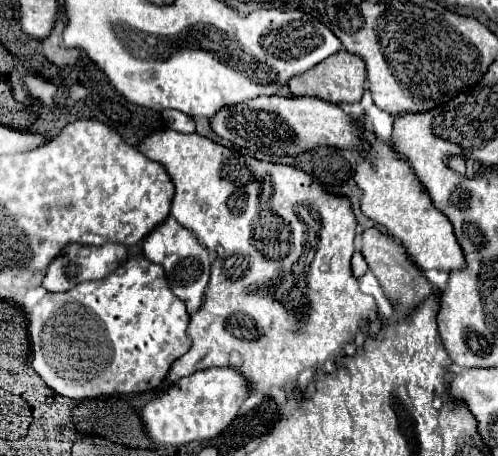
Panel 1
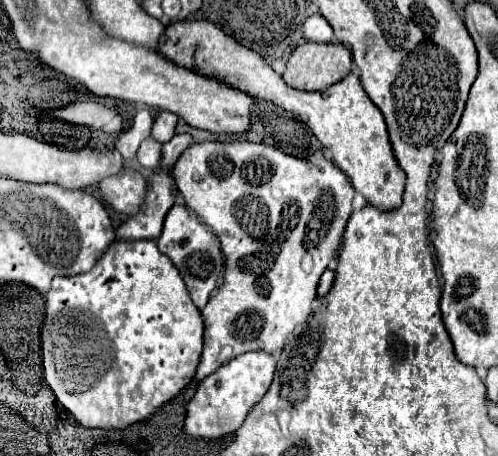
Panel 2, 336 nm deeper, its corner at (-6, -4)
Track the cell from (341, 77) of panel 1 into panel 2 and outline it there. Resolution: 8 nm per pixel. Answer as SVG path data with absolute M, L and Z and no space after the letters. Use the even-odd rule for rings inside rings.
M305 42L299 44L291 58L287 60L287 68L283 72L283 80L291 86L291 88L299 88L299 90L325 90L331 84L343 80L349 72L353 70L353 58L351 58L351 50L339 42L329 42L329 44L319 44L319 42Z

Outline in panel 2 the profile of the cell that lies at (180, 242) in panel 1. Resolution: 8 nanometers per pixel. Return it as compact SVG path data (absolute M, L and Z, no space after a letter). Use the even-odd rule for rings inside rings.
M175 204L165 216L165 226L163 226L163 232L161 232L159 240L157 240L157 246L159 246L159 252L169 256L171 262L177 266L183 282L187 284L187 290L191 294L193 304L199 310L203 310L207 300L209 300L211 290L217 284L219 272L223 268L221 246L217 246L215 234L205 224L201 224L199 218L187 206Z

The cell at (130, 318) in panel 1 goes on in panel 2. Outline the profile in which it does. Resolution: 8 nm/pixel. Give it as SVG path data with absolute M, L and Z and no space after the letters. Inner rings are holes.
M115 240L91 272L55 278L45 300L47 314L41 328L45 380L81 426L123 430L139 424L193 380L203 350L203 318L189 298L179 270L157 250L157 242Z

